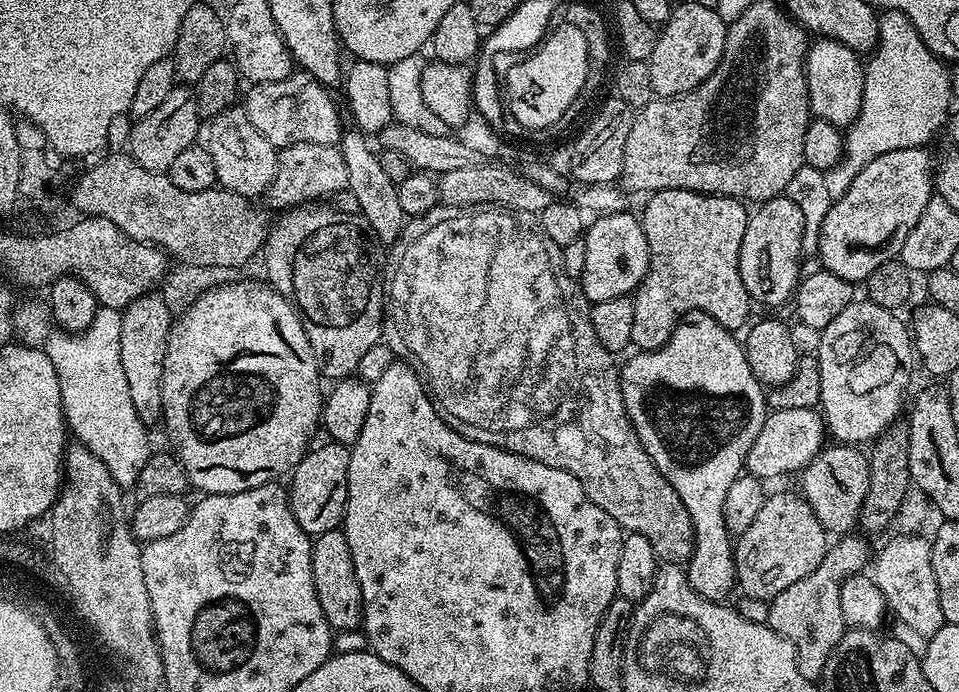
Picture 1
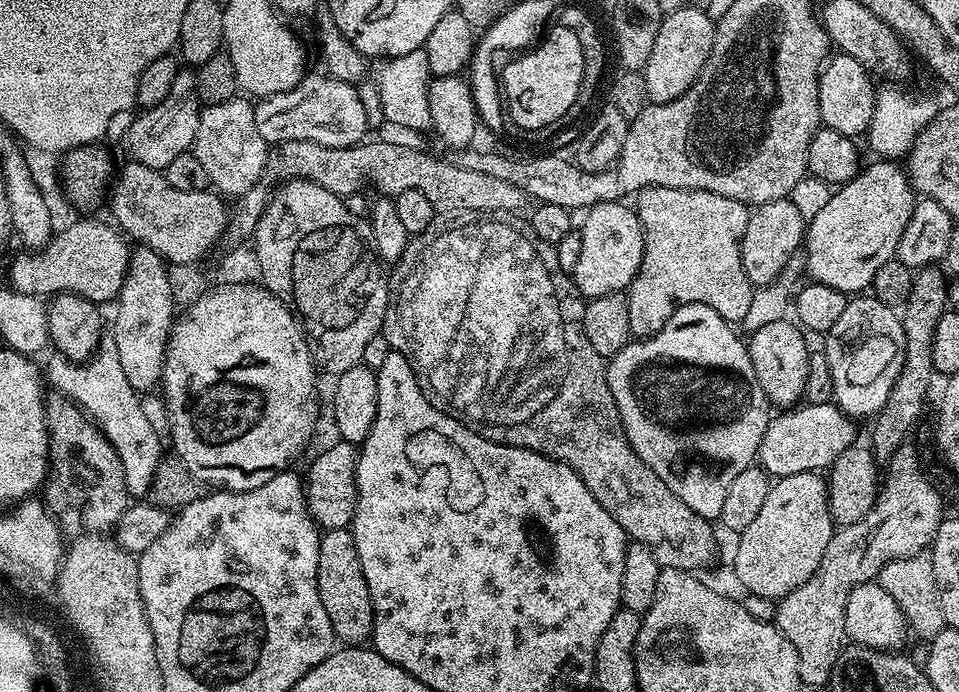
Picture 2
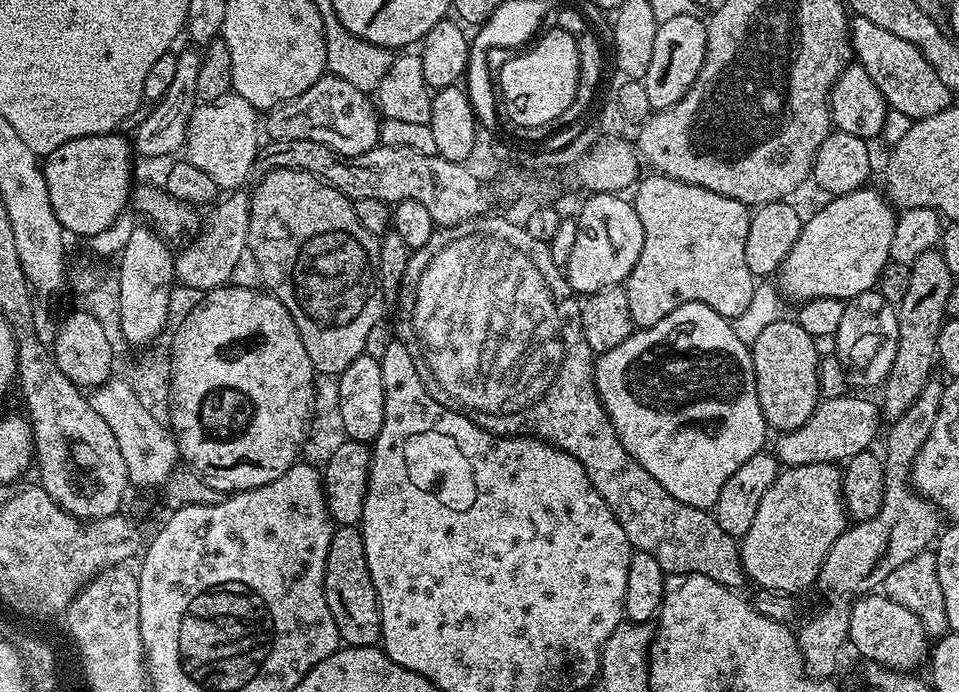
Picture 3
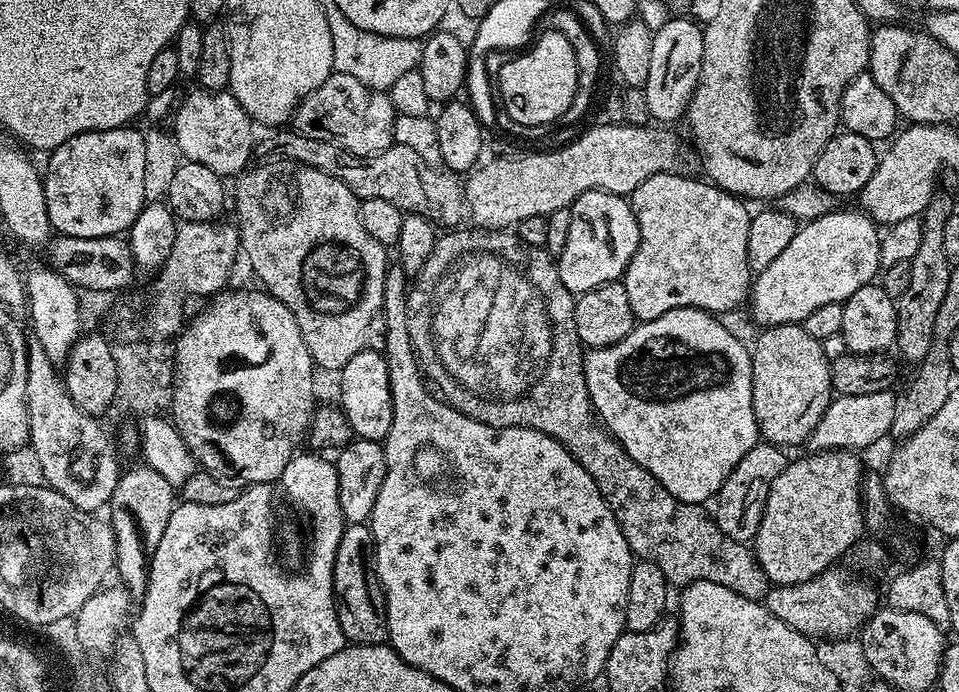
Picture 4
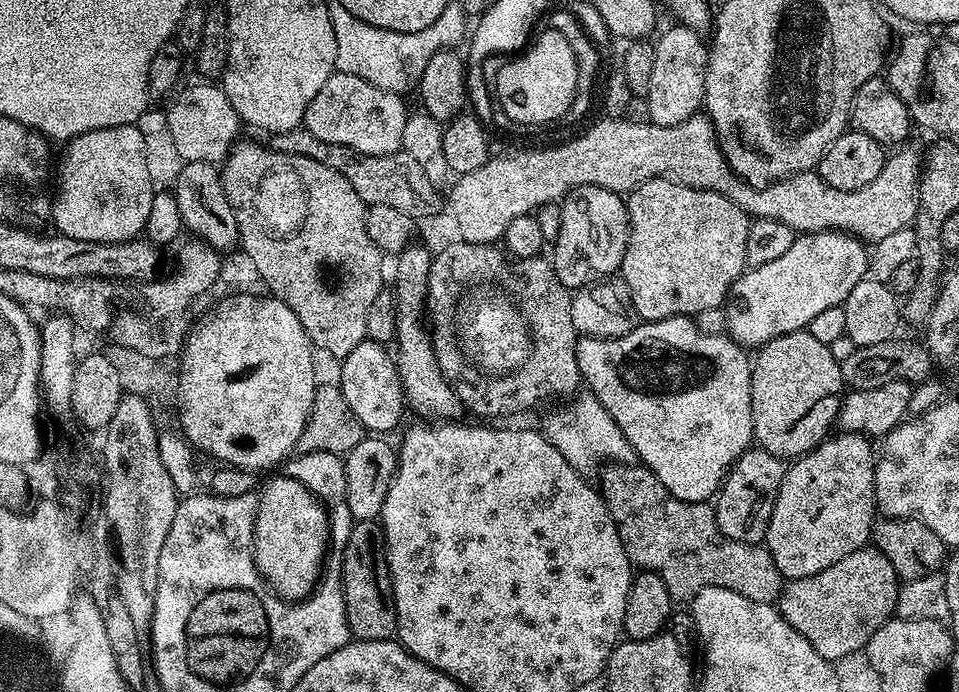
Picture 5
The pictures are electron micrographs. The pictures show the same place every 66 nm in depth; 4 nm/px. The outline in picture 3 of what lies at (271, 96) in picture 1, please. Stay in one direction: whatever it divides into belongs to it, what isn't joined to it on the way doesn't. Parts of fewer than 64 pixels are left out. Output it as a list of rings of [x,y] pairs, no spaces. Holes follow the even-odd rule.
[[[324,75],[321,80],[314,82],[314,86],[310,86],[310,90],[298,94],[298,98],[279,104],[276,108],[267,109],[265,116],[262,128],[265,133],[268,131],[269,141],[322,142],[322,146],[334,149],[340,156],[366,154],[380,144],[379,130],[382,120],[369,93],[334,75]]]

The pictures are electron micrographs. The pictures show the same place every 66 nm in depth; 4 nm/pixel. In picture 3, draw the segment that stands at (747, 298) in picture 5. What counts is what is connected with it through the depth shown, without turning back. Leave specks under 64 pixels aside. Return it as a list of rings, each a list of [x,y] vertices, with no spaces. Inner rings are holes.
[[[865,186],[850,194],[831,197],[827,202],[829,204],[822,205],[809,220],[807,217],[801,223],[798,242],[794,242],[790,254],[780,265],[778,288],[789,301],[803,302],[814,298],[850,301],[856,295],[873,291],[880,271],[890,263],[890,241],[894,238],[898,212],[883,191],[875,192],[872,186]]]

